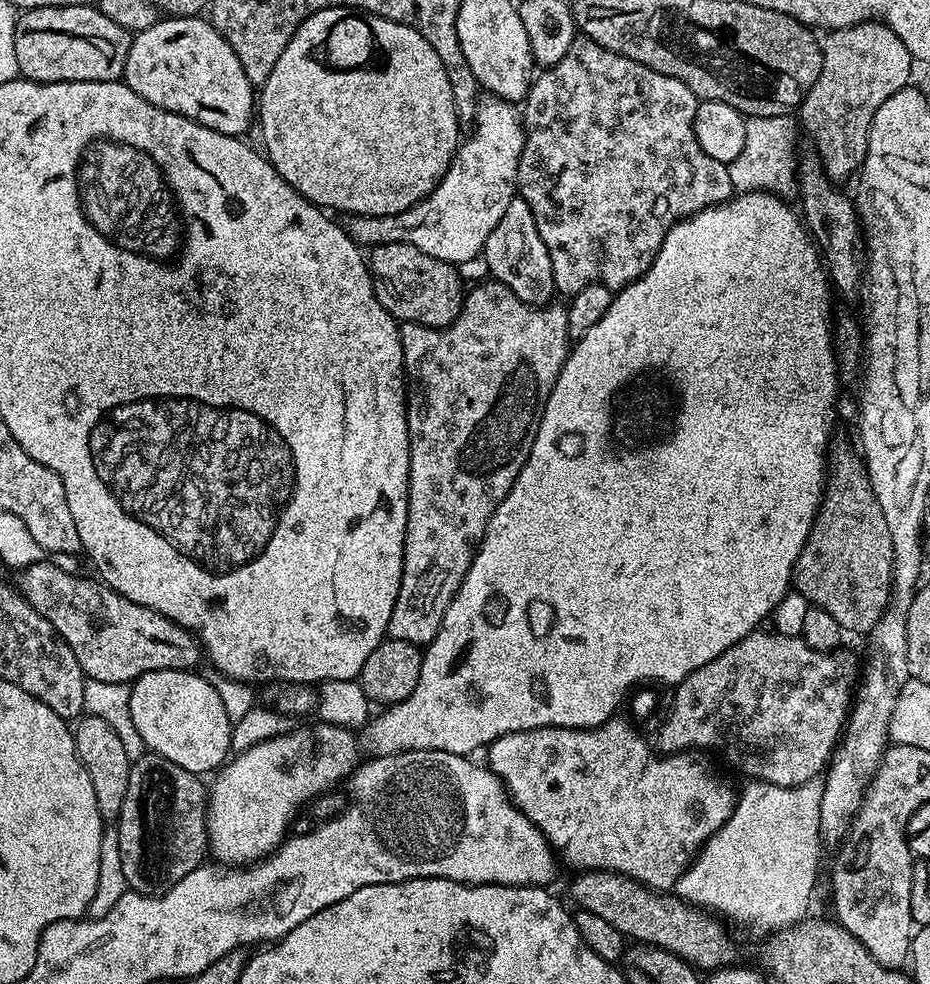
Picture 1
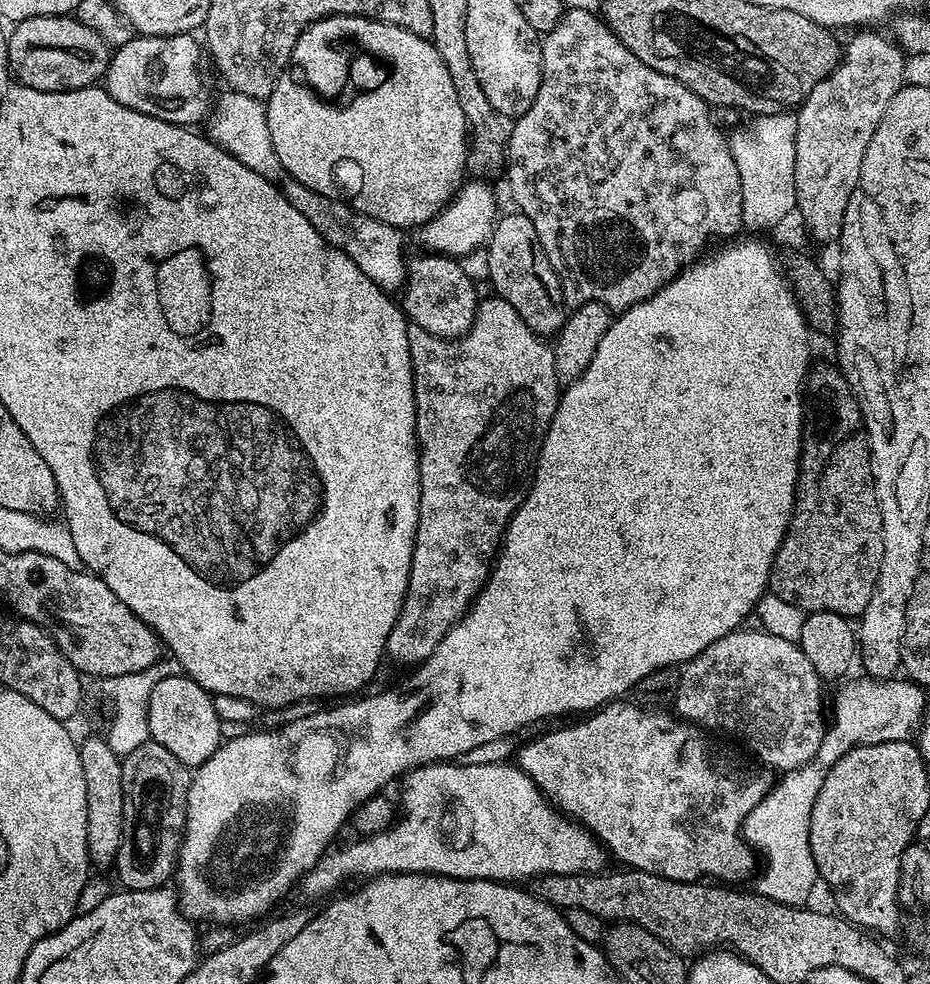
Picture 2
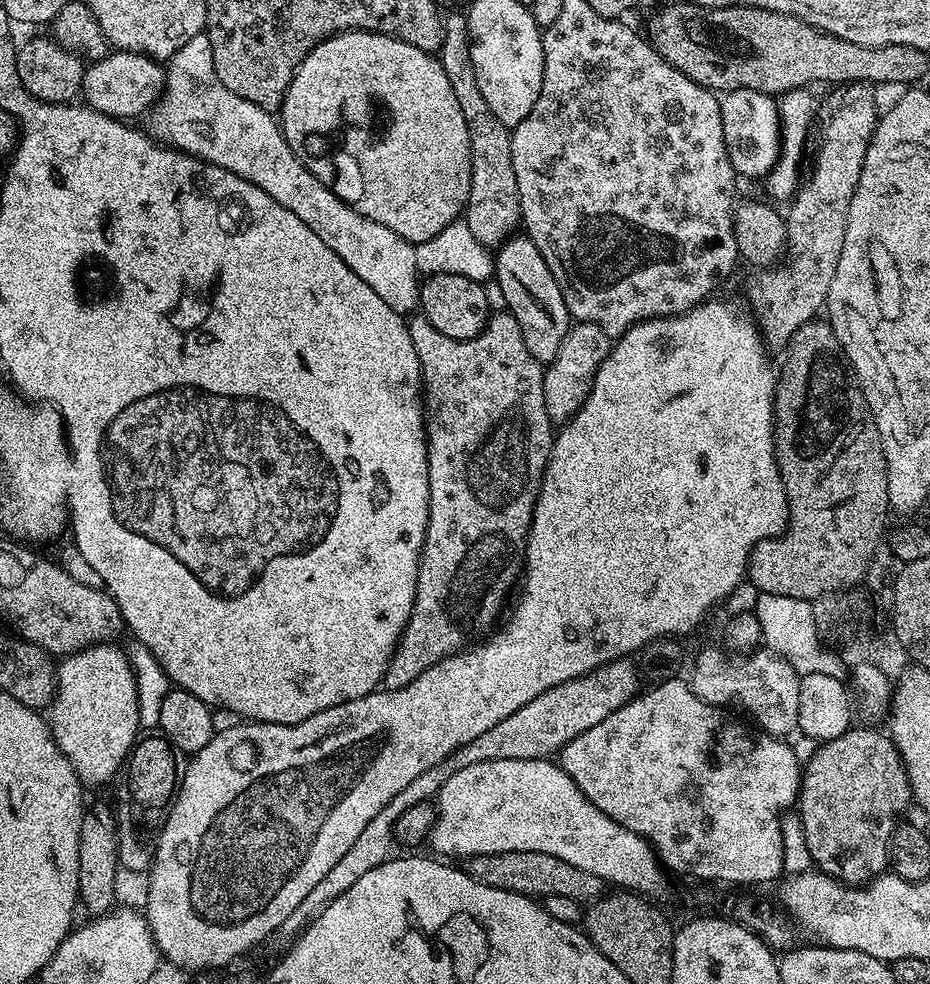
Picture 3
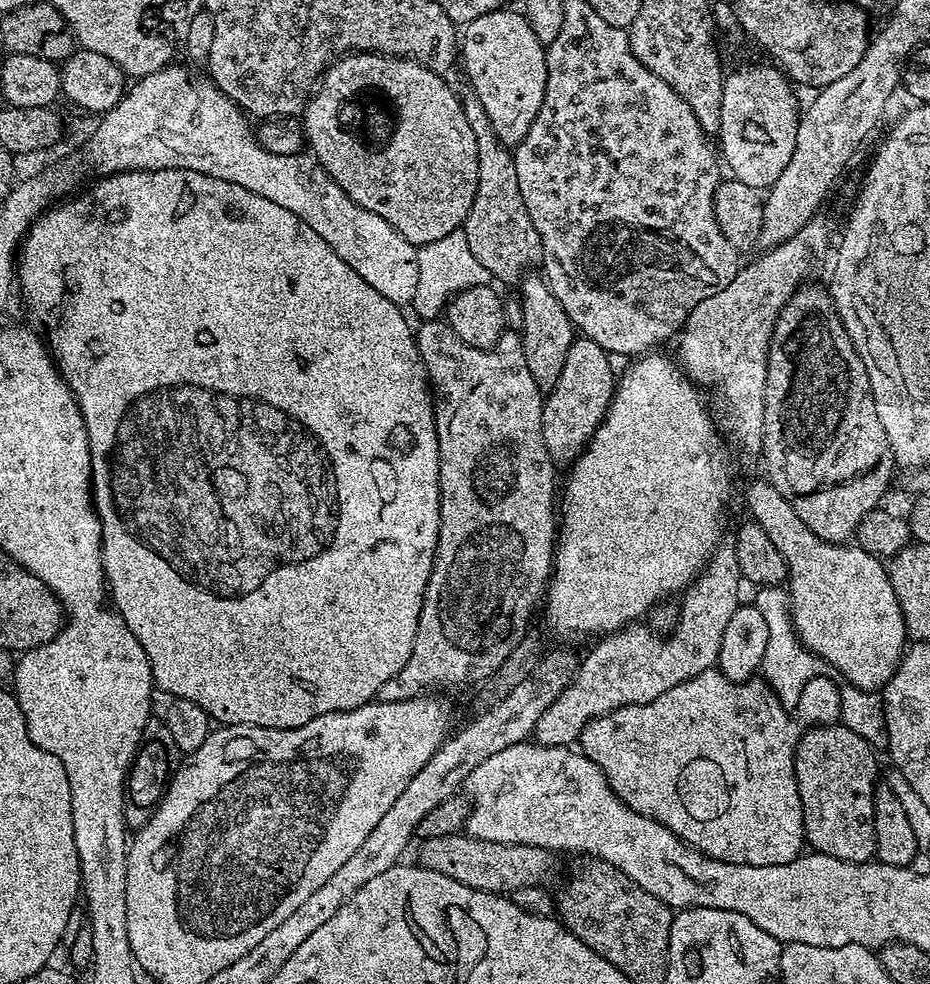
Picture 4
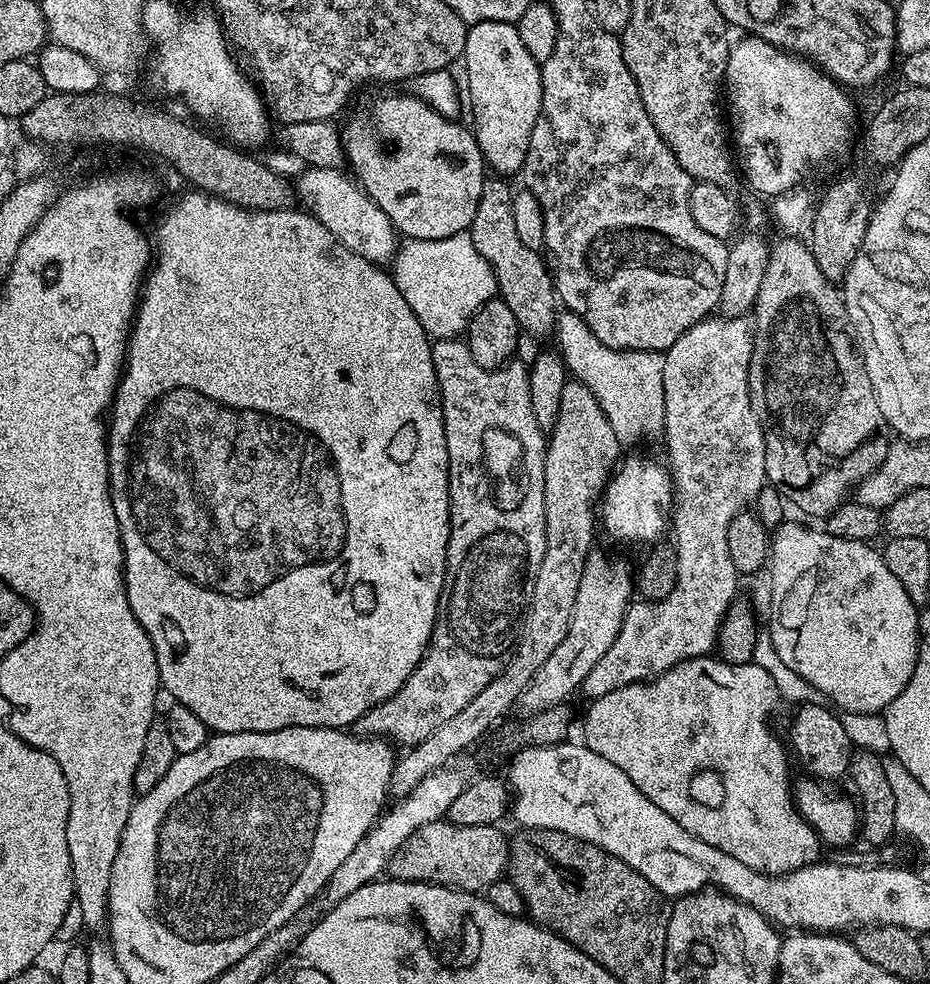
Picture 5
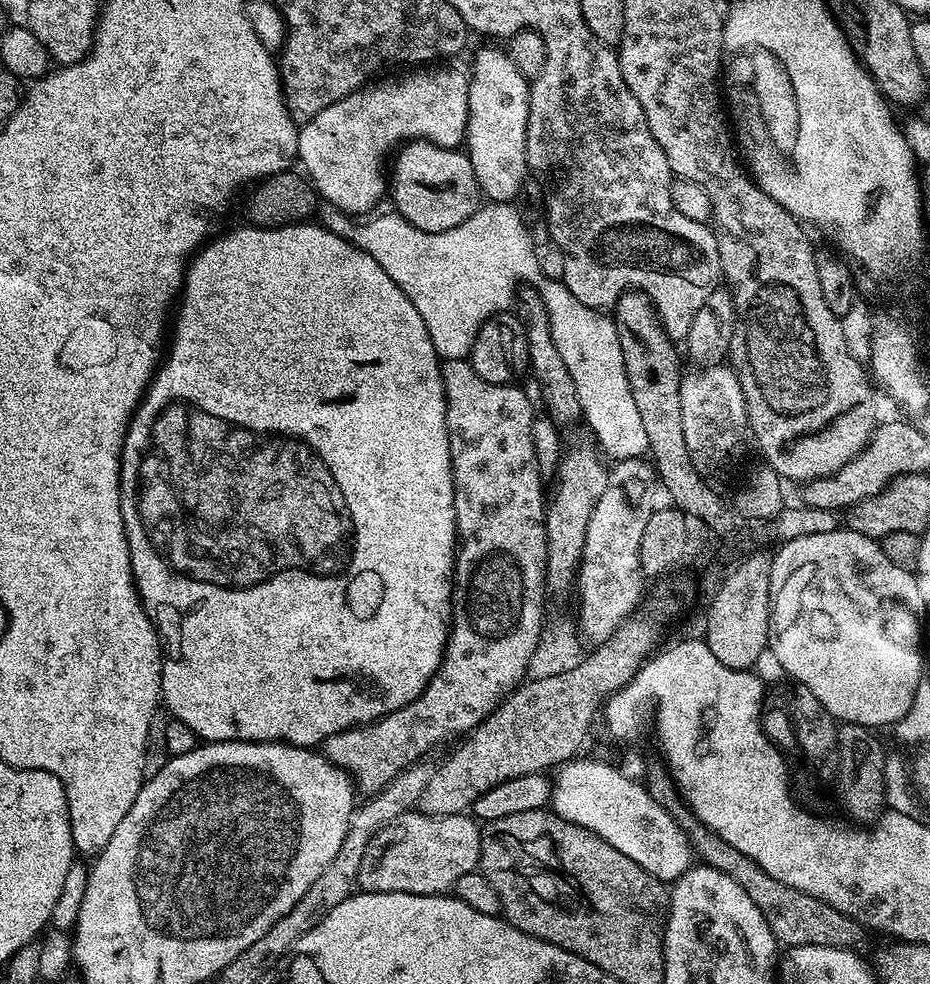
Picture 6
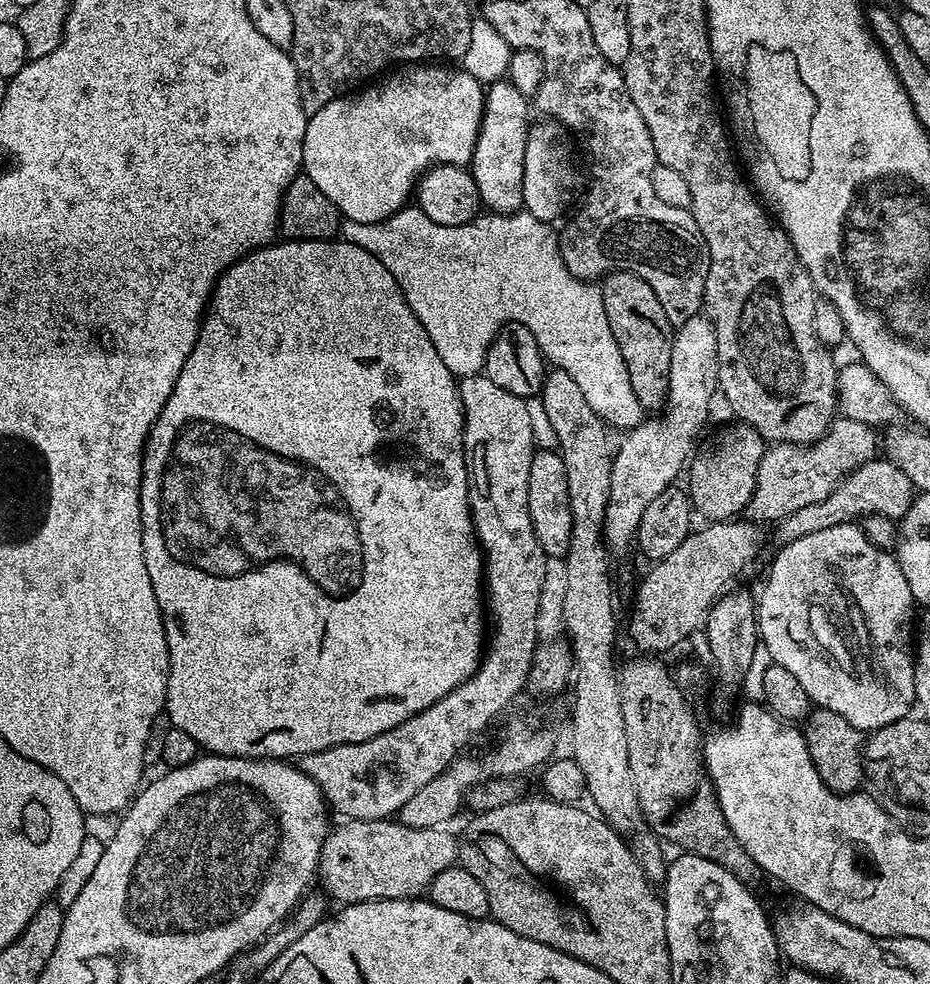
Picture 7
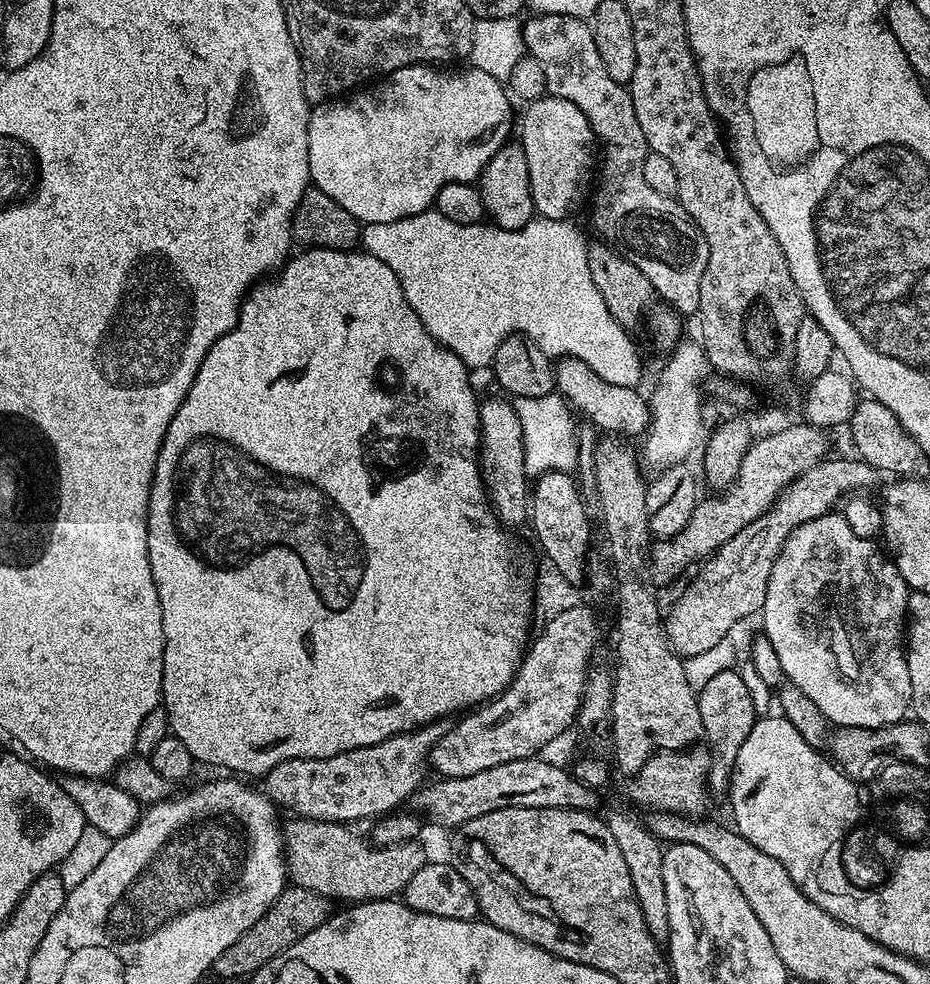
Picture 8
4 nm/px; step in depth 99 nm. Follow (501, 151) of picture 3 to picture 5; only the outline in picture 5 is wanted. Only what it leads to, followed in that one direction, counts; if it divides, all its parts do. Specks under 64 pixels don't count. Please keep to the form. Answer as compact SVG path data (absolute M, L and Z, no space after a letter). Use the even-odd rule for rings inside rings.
M504 178L485 179L482 198L478 202L478 210L474 210L474 222L470 229L472 245L494 270L499 299L504 300L506 306L510 306L510 311L514 313L514 318L518 318L521 329L527 335L529 332L532 336L551 337L555 333L558 319L554 276L545 257L540 257L520 237L520 228L516 225L516 208L512 205L512 192L508 189L508 184L509 181Z

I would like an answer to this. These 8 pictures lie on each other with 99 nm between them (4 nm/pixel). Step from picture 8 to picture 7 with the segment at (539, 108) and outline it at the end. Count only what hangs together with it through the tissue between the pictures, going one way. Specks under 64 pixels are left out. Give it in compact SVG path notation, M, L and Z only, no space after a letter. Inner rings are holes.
M555 122L540 123L544 124L533 123L528 129L526 162L522 174L523 211L539 220L553 222L569 211L568 203L576 188L576 168L572 165L572 148L568 145L570 136L564 125Z

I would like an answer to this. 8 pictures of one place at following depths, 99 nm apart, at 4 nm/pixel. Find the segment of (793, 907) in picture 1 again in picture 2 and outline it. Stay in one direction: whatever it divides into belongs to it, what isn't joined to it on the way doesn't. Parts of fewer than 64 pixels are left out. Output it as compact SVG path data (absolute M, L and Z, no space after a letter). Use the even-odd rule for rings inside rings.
M804 774L781 775L780 781L777 784L775 781L769 787L768 793L762 798L762 802L758 802L758 806L754 806L754 810L750 810L750 814L745 818L742 835L763 860L762 871L755 877L755 880L757 879L756 884L754 884L755 891L774 902L804 906L809 903L808 895L811 894L812 887L818 884L814 854L810 854L810 810L814 810L816 794L810 788L808 792L808 780L800 775Z

